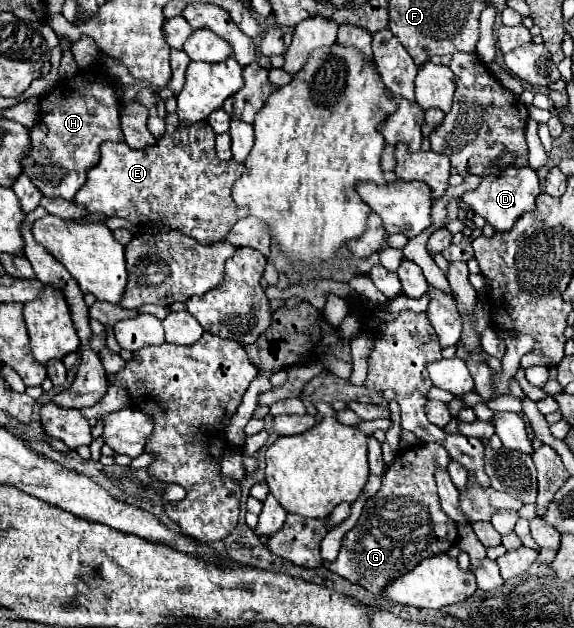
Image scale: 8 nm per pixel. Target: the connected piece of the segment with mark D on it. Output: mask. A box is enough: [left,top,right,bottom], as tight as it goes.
[462,165,540,231]

